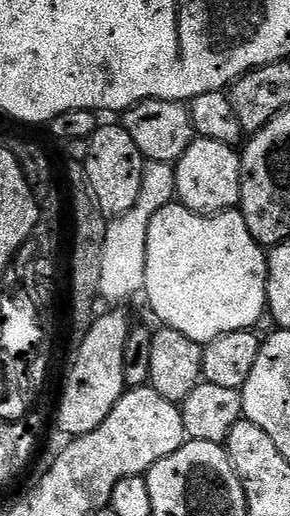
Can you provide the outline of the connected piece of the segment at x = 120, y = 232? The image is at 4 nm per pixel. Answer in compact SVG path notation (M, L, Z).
M146 163L143 174L143 190L135 198L135 206L127 214L109 220L107 242L103 246L103 278L101 296L109 300L125 300L142 291L145 286L147 266L147 230L151 218L168 204L174 203L177 195L177 174L173 164Z

